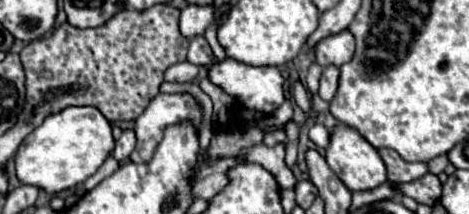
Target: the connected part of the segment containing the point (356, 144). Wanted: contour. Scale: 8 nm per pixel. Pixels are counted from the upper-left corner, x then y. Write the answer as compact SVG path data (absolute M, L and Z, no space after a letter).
M338 124L332 130L330 146L326 150L326 162L336 172L336 176L346 184L346 188L350 188L350 192L374 190L388 180L386 178L386 166L384 166L378 150L372 144L368 144L356 130L352 130L344 124Z

